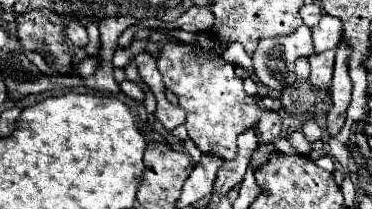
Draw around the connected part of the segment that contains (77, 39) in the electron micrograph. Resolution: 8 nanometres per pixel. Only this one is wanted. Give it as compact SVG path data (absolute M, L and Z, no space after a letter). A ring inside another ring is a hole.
M76 20L68 24L68 28L66 28L66 38L68 38L74 46L78 46L78 48L84 48L84 46L88 44L86 28L84 28L84 26L80 26Z

